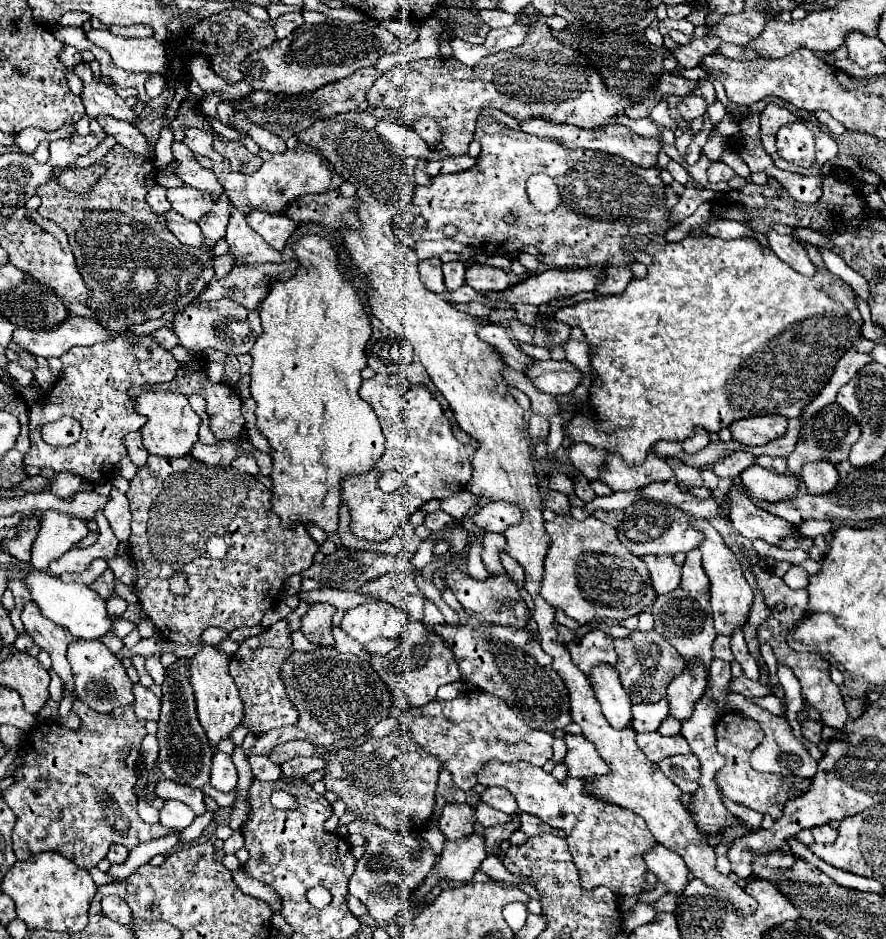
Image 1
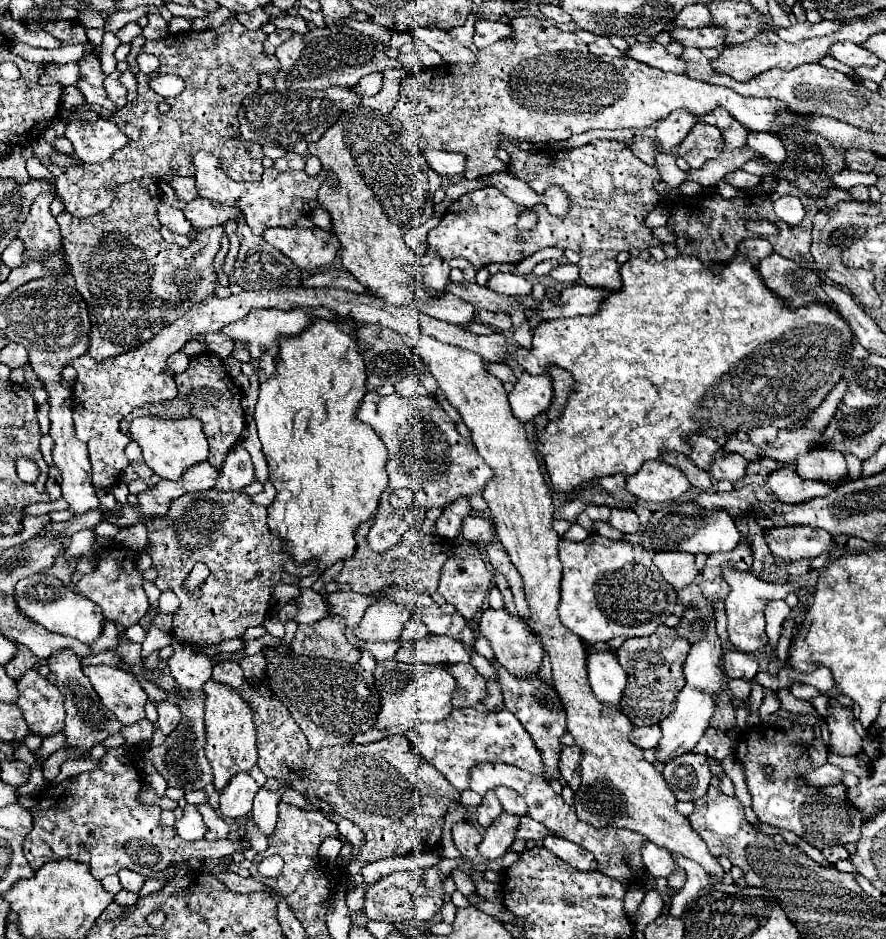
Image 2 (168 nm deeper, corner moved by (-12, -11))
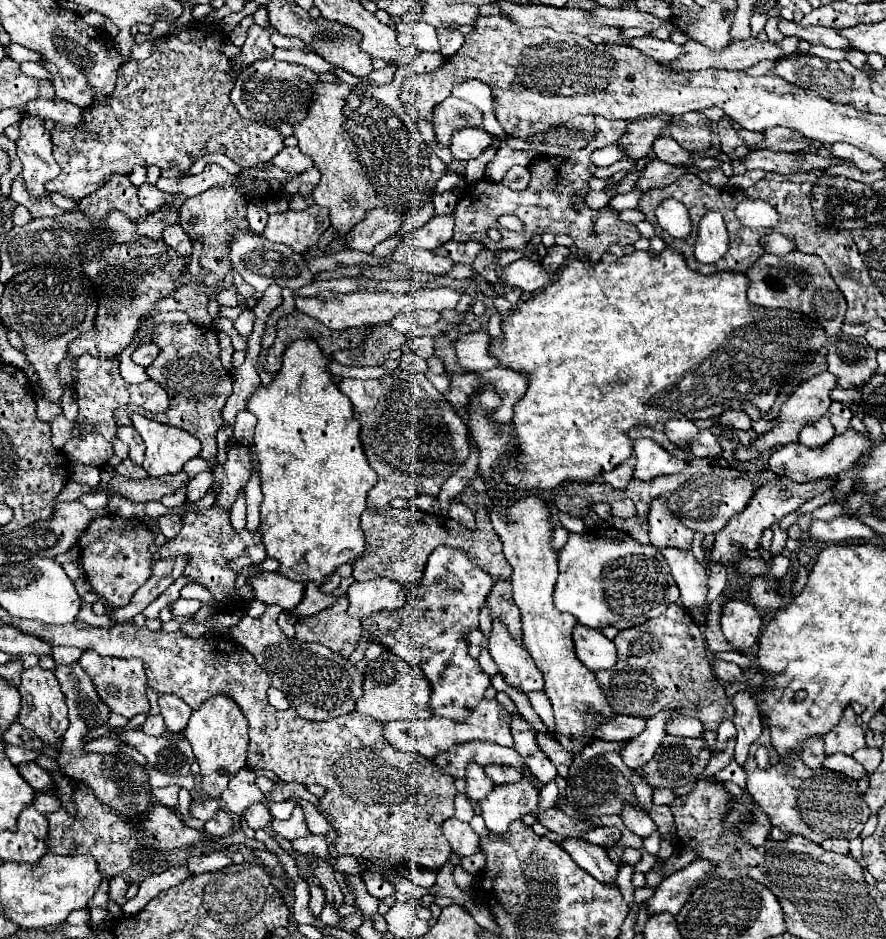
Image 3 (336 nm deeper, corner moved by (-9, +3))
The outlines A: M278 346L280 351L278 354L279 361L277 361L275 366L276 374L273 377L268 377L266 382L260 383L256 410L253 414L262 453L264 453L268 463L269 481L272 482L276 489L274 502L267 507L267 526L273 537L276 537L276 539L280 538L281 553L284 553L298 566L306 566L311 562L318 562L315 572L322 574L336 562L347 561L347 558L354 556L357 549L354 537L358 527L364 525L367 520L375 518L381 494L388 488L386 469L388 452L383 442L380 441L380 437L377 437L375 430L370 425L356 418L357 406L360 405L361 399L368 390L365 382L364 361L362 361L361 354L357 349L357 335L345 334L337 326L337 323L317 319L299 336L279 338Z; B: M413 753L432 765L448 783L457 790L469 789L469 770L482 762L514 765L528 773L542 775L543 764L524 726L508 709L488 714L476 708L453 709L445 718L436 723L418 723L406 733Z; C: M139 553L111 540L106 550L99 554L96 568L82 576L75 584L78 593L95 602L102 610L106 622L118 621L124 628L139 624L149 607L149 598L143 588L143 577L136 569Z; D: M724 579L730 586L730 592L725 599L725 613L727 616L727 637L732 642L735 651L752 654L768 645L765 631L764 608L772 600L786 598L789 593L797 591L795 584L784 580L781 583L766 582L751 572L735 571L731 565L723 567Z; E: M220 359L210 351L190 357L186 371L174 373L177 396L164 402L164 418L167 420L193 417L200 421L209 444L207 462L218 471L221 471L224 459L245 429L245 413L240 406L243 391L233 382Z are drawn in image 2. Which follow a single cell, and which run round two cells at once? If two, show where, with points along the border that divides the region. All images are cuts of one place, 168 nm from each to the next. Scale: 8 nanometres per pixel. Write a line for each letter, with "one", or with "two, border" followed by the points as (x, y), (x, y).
A: one
B: one
C: one
D: one
E: one

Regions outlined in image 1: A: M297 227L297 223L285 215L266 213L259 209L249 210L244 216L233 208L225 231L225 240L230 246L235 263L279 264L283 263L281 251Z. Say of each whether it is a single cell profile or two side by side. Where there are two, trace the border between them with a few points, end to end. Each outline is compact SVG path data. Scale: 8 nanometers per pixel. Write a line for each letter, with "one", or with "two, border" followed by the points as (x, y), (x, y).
A: two, border (245, 216), (247, 224), (272, 247), (280, 251)

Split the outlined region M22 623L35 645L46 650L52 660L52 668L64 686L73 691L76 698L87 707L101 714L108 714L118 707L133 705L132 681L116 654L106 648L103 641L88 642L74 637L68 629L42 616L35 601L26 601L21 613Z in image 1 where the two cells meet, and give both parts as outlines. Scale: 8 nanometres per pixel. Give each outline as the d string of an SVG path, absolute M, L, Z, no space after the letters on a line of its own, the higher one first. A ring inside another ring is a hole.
M26 601L21 613L22 623L27 634L33 639L35 645L40 649L46 650L52 660L52 668L59 675L64 686L70 691L74 691L73 686L73 673L70 668L70 663L67 658L67 648L71 641L77 640L68 629L61 627L57 623L53 623L50 619L42 616L40 608L36 605L35 601Z
M77 638L68 644L67 658L73 673L73 694L87 707L98 713L108 714L118 707L133 705L133 684L126 674L127 670L116 654L106 648L103 641L88 642Z

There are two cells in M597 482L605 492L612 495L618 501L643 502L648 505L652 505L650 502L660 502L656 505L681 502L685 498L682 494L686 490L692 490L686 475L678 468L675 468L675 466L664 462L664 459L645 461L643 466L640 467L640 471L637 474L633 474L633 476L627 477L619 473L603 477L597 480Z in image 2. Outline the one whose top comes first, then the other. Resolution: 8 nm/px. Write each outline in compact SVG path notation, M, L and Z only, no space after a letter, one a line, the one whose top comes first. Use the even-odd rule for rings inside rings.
M658 459L645 461L637 474L627 477L627 490L637 502L648 505L660 502L656 505L664 505L681 502L685 498L682 494L692 487L683 472L664 459Z
M619 473L603 477L597 480L597 482L605 492L612 495L618 501L637 502L637 499L627 490L627 476L620 475Z

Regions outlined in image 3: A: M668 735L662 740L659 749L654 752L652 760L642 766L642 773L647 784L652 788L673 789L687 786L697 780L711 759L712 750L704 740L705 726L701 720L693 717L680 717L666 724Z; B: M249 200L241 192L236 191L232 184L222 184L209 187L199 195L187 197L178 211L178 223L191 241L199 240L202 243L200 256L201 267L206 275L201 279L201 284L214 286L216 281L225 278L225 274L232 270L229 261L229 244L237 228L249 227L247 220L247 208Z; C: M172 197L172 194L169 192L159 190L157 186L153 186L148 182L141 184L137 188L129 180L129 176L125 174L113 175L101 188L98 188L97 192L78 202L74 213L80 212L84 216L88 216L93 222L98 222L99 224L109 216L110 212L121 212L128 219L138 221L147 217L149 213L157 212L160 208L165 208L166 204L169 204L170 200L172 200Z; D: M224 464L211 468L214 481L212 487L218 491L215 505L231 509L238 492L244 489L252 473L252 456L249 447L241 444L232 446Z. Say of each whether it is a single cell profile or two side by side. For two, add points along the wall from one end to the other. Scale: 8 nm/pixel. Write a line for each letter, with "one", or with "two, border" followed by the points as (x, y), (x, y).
A: two, border (668, 735), (673, 734), (703, 739)
B: one
C: two, border (138, 188), (137, 199), (149, 212)
D: one

